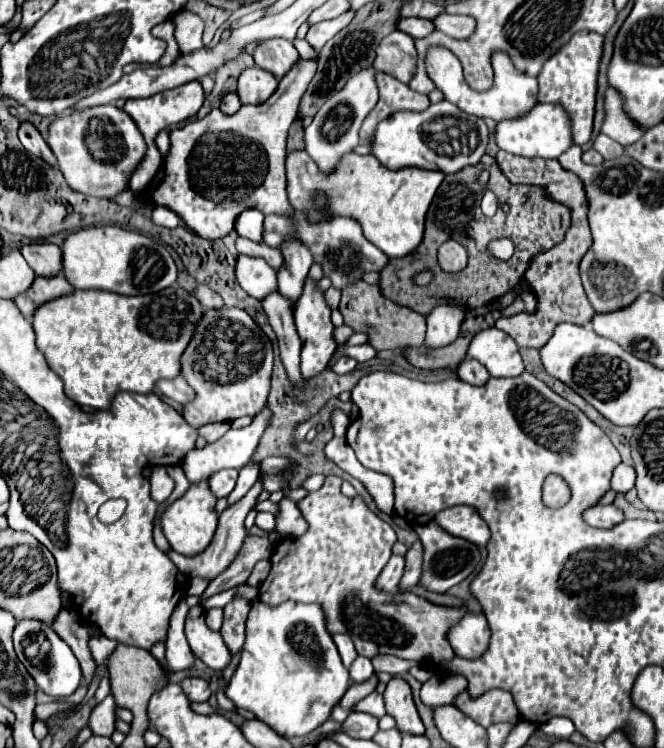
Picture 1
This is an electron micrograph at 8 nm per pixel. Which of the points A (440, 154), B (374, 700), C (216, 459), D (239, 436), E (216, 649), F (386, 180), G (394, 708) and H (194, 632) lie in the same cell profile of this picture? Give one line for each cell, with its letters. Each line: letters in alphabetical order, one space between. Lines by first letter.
A
B
C D
E H
F
G

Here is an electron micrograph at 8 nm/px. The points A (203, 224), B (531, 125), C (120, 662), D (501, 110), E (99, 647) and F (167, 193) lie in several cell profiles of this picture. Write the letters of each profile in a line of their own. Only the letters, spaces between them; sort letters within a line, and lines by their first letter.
A F
B
C
D
E

